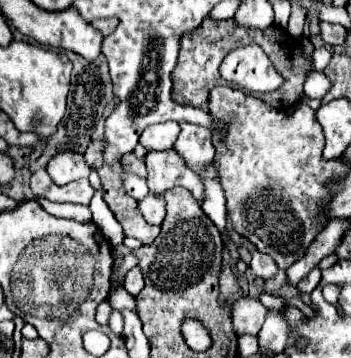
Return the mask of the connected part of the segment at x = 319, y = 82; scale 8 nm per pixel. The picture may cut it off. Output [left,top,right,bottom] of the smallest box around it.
[305,71,331,99]

